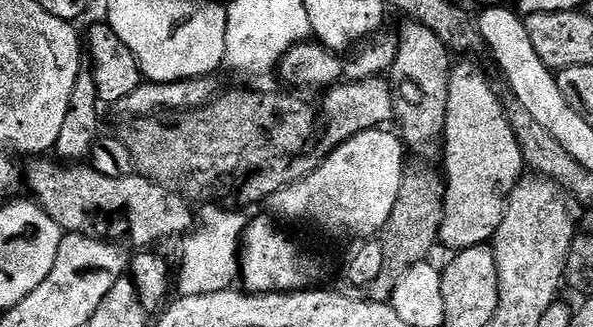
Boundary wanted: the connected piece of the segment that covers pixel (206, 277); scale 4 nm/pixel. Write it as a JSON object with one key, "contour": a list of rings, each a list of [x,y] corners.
{"contour":[[[219,205],[204,206],[207,208],[203,211],[202,224],[190,232],[188,243],[183,247],[183,264],[177,267],[177,287],[182,294],[221,293],[228,290],[240,274],[239,257],[245,219],[235,211],[222,211],[215,206]]]}

